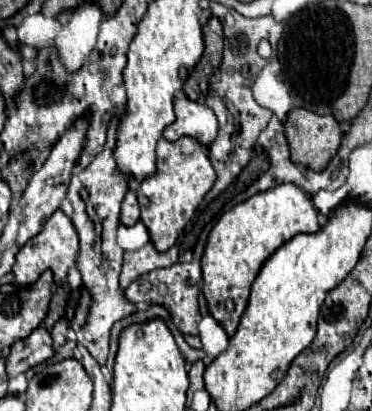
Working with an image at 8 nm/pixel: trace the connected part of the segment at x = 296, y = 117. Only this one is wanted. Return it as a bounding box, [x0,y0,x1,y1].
[283,109,343,171]

